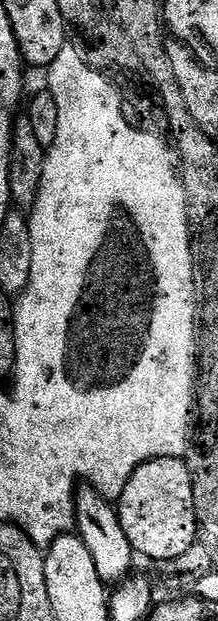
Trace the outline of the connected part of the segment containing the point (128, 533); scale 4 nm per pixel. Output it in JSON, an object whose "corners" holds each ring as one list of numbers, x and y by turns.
{"corners":[[170,456,145,462,131,475,125,490,117,497,117,511,119,524,125,530,125,538,129,538,132,553,139,555,140,552,145,559,160,560,160,562,181,558,181,554,185,554,185,550,189,550,189,546,197,542,197,526,193,510,193,482,186,459]]}

